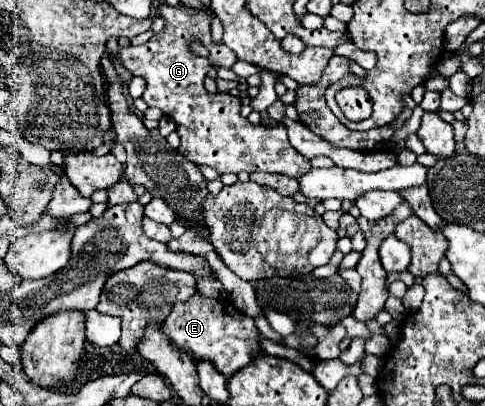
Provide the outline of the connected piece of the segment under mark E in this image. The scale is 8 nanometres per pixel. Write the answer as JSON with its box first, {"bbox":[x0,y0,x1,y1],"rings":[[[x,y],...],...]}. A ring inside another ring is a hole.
{"bbox":[161,295,263,377],"rings":[[[195,295],[185,303],[177,303],[173,305],[169,317],[161,323],[161,329],[179,349],[191,355],[195,363],[211,361],[225,377],[231,377],[235,371],[243,369],[255,359],[255,353],[263,351],[259,341],[261,333],[255,321],[223,299],[201,299]]]}

